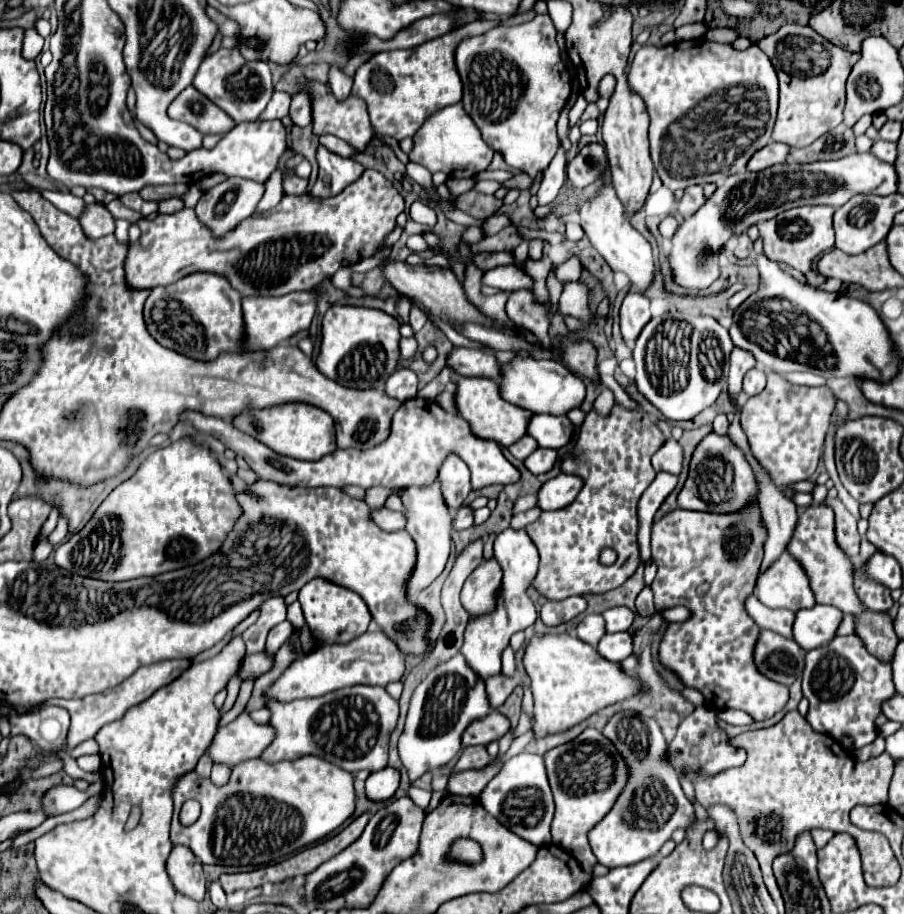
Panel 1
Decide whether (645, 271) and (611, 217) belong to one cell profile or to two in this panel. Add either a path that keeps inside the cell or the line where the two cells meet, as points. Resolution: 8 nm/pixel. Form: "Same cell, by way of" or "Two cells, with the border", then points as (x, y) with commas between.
Same cell, by way of (639, 265)

